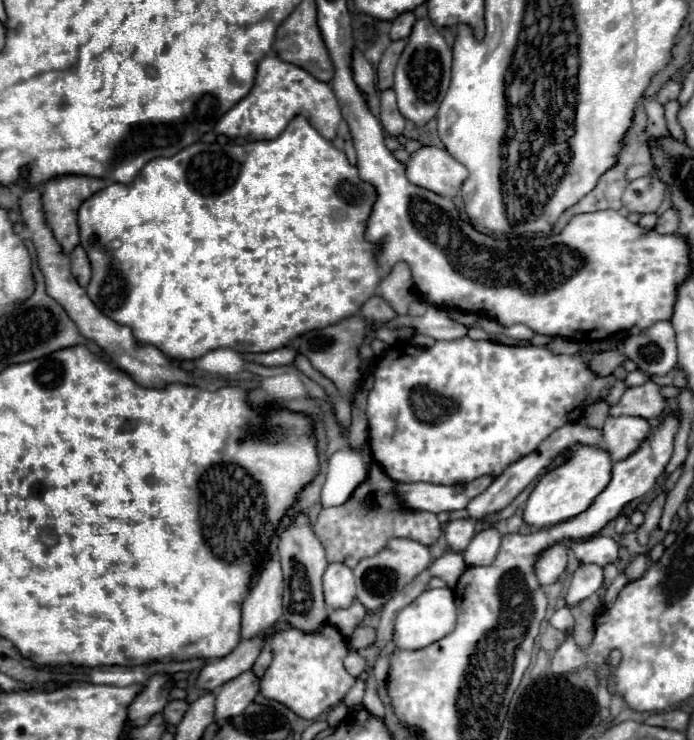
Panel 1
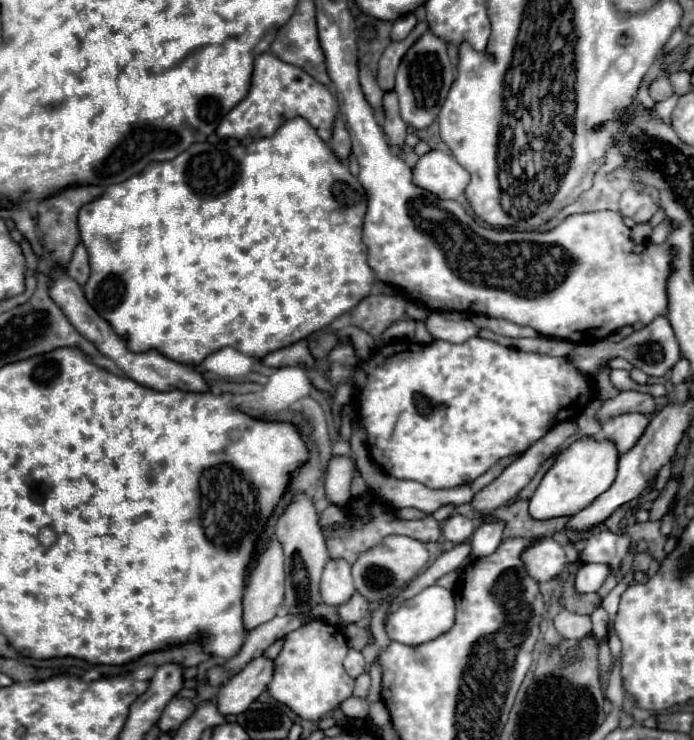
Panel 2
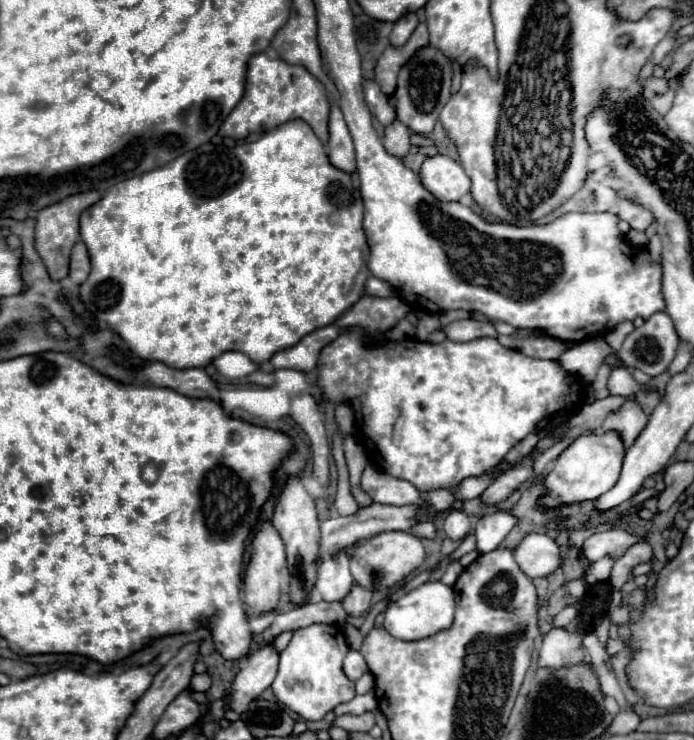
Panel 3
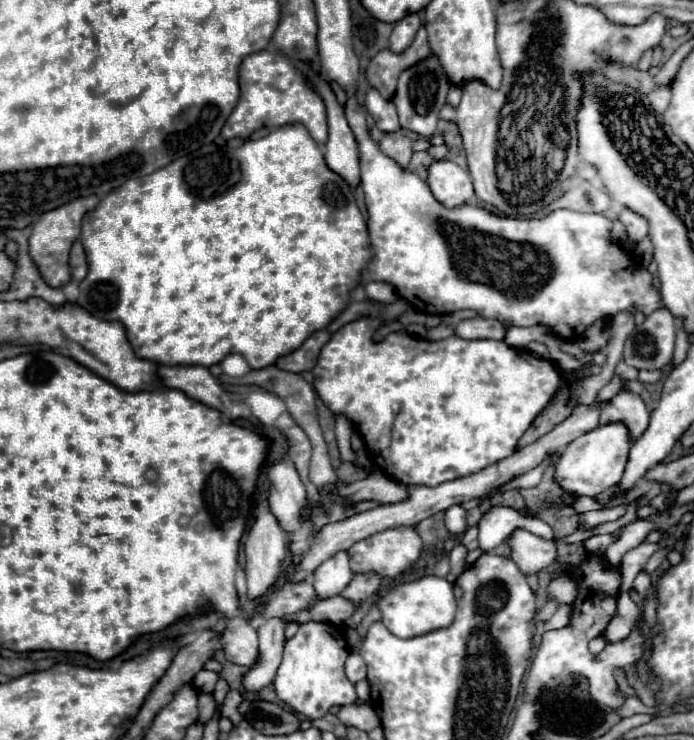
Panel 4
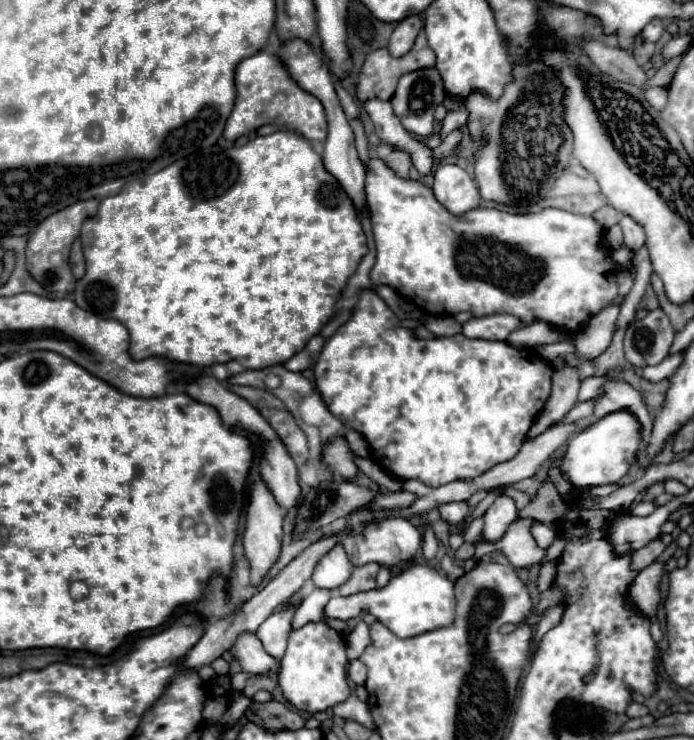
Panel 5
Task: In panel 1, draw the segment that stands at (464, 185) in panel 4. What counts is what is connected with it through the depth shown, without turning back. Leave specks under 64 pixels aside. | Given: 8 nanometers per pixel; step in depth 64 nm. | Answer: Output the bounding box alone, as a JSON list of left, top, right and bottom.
[406,146,468,198]

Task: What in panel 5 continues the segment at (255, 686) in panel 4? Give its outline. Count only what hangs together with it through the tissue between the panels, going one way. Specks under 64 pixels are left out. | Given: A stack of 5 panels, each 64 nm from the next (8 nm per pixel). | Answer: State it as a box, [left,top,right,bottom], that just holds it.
[256,608,296,660]

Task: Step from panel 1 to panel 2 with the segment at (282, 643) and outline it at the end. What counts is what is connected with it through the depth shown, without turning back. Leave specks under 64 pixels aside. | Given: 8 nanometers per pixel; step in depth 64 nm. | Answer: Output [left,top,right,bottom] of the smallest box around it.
[268,620,354,720]

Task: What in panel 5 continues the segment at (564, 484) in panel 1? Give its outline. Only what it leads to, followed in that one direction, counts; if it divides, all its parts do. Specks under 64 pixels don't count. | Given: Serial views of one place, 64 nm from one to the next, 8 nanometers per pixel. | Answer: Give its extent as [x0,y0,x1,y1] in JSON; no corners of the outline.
[562,412,642,488]

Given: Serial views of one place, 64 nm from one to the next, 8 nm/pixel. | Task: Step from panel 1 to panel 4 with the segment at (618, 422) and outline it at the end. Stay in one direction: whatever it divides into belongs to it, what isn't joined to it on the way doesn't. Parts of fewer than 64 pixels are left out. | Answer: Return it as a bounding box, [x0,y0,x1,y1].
[600,390,650,440]

